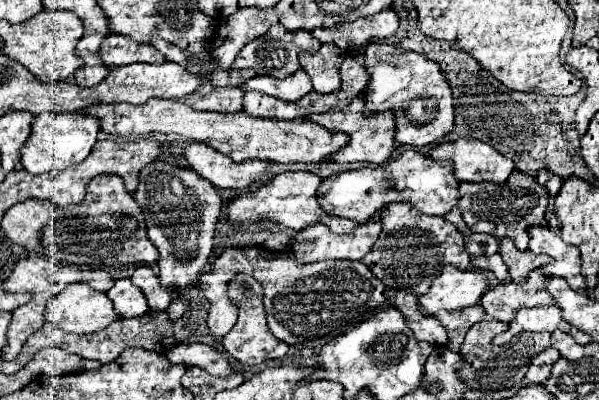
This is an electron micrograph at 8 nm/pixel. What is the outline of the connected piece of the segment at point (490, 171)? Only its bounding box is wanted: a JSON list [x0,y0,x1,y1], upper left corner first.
[430,139,514,183]

